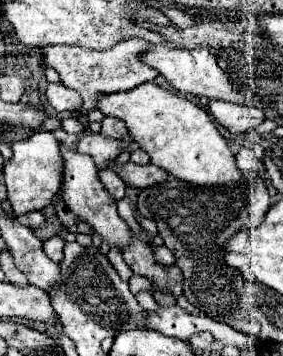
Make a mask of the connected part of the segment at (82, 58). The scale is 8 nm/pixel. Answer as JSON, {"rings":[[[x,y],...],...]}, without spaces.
{"rings":[[[126,39],[110,49],[104,49],[104,51],[90,51],[90,49],[84,49],[84,47],[70,47],[70,45],[50,45],[46,47],[46,55],[44,55],[44,61],[48,67],[54,67],[62,79],[62,83],[74,91],[78,91],[84,99],[82,103],[82,115],[86,115],[90,109],[96,109],[96,95],[102,95],[102,93],[118,93],[118,91],[130,91],[134,87],[138,87],[140,83],[146,83],[146,81],[154,81],[160,77],[160,73],[152,67],[148,67],[142,59],[140,59],[140,53],[148,51],[152,45],[144,39]]]}

